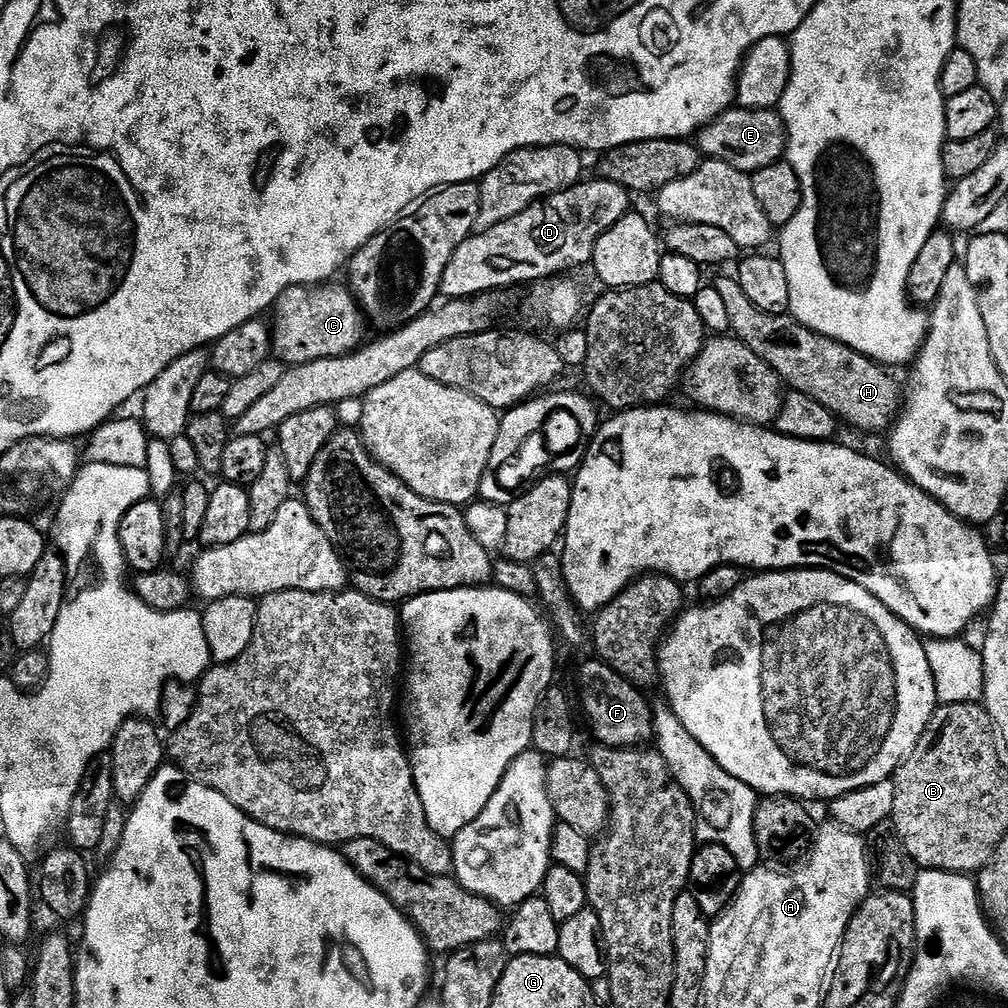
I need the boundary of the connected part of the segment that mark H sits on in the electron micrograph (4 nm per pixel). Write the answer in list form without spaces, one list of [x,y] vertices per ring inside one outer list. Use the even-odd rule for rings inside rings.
[[[731,275],[724,276],[715,281],[715,288],[726,302],[729,314],[729,326],[737,340],[741,340],[758,358],[762,358],[774,371],[778,373],[789,389],[800,391],[814,401],[818,401],[823,409],[831,411],[837,419],[850,424],[852,427],[864,432],[887,433],[894,425],[896,418],[902,410],[902,397],[906,390],[903,382],[909,381],[909,371],[903,365],[880,364],[876,360],[861,354],[848,344],[820,335],[806,326],[802,326],[791,315],[775,316],[769,312],[758,310],[750,298],[746,298],[746,290],[742,290],[739,280]]]

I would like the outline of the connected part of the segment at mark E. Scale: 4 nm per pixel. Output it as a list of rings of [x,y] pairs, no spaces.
[[[733,106],[700,129],[694,143],[705,157],[721,160],[736,170],[754,174],[766,166],[781,163],[788,146],[788,134],[779,111]]]

